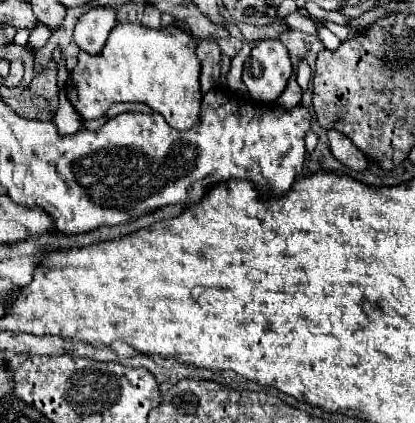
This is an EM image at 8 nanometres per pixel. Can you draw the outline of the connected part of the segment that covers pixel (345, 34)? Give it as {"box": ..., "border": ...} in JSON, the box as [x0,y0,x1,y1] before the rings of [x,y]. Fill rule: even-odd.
{"box":[323,20,361,40],"border":[[[323,20],[323,24],[325,24],[325,28],[329,28],[333,34],[337,34],[337,38],[339,40],[347,40],[347,38],[353,38],[353,36],[357,36],[361,30],[357,30],[357,28],[347,28],[347,26],[339,26],[339,24],[333,24],[333,22],[327,22],[327,20]]]}

